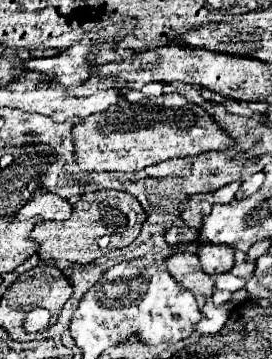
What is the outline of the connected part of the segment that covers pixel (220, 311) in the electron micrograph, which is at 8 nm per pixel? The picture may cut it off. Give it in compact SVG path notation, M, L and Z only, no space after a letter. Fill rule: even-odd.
M206 298L206 304L202 308L202 320L194 326L194 330L200 332L200 334L216 334L216 332L220 332L234 308L235 305L231 301L216 306L212 302L212 298Z

